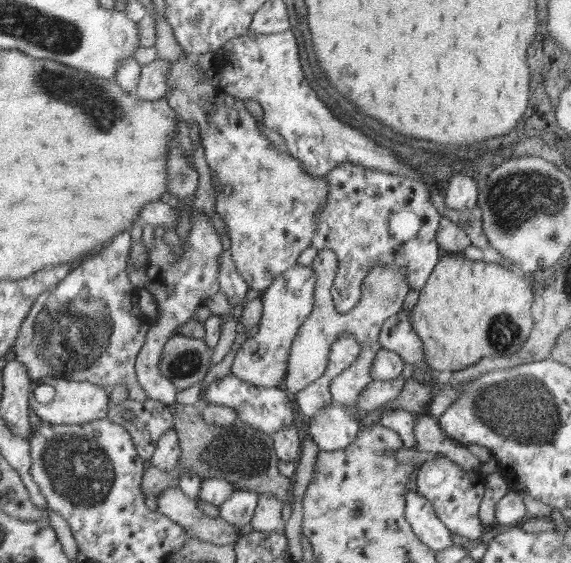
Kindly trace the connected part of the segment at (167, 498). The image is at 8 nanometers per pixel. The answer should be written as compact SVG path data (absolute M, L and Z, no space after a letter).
M175 485L161 494L158 509L181 524L190 537L215 545L235 545L240 536L243 536L239 534L239 527L225 521L220 515L215 518L205 515L197 502L179 485Z

